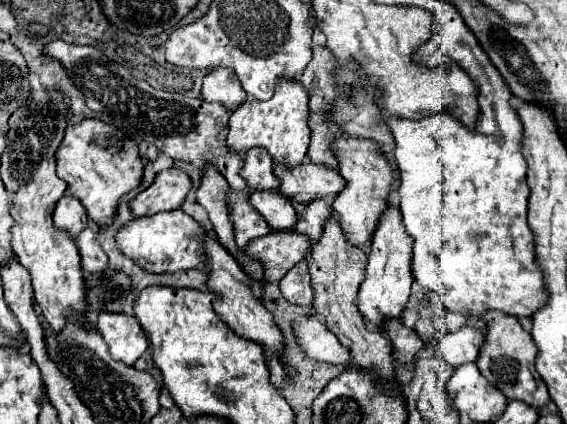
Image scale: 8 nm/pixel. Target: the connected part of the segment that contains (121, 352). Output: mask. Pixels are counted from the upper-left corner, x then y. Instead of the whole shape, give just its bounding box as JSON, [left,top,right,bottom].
[97,313,147,365]

